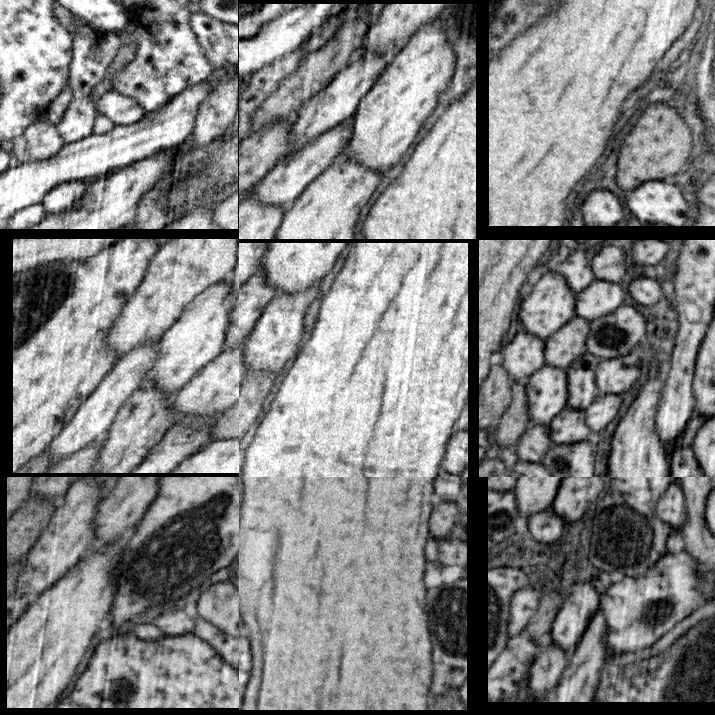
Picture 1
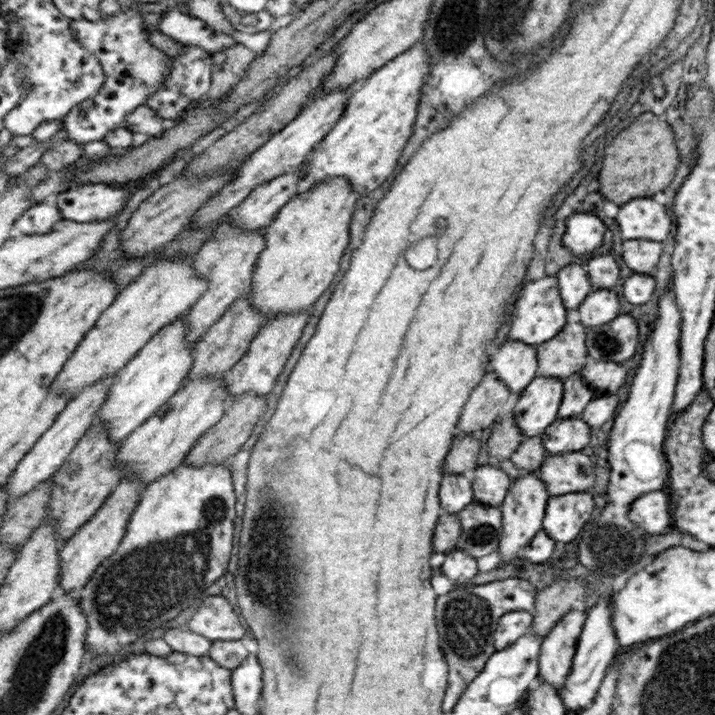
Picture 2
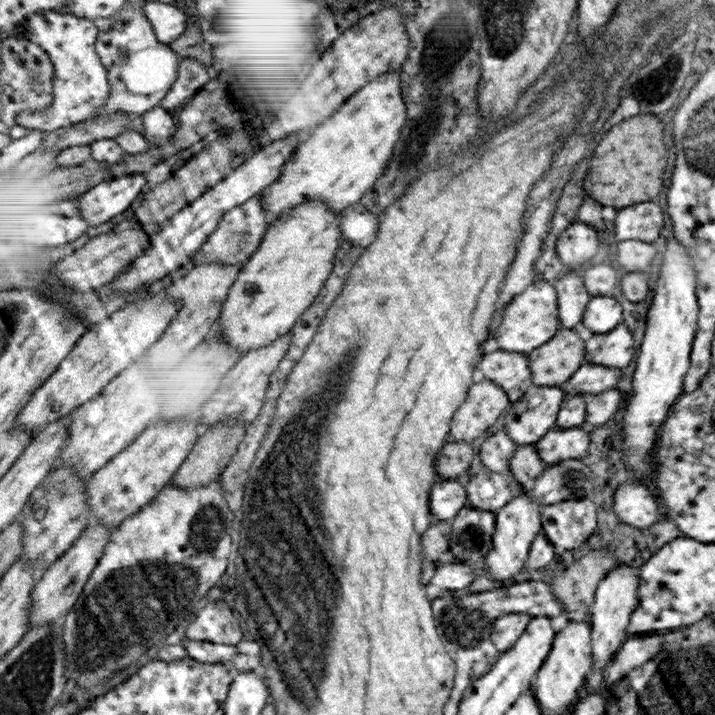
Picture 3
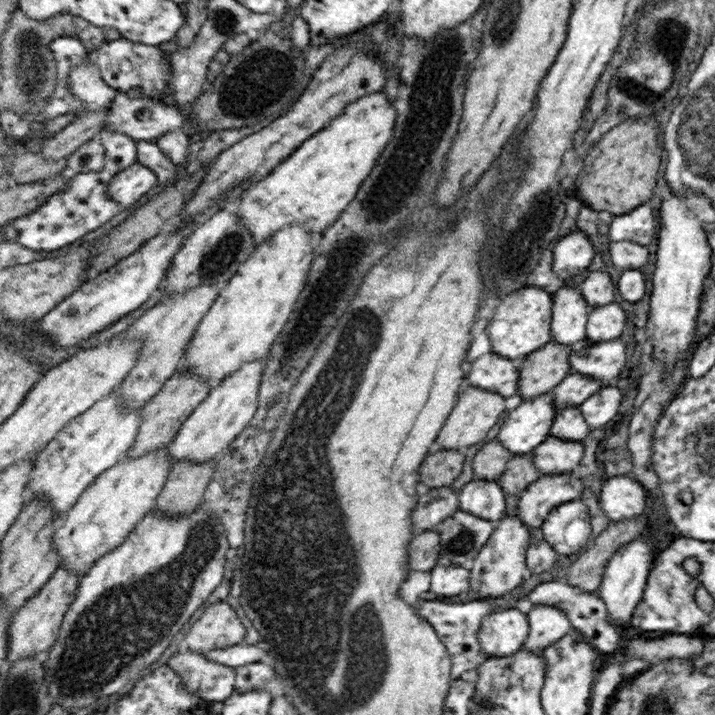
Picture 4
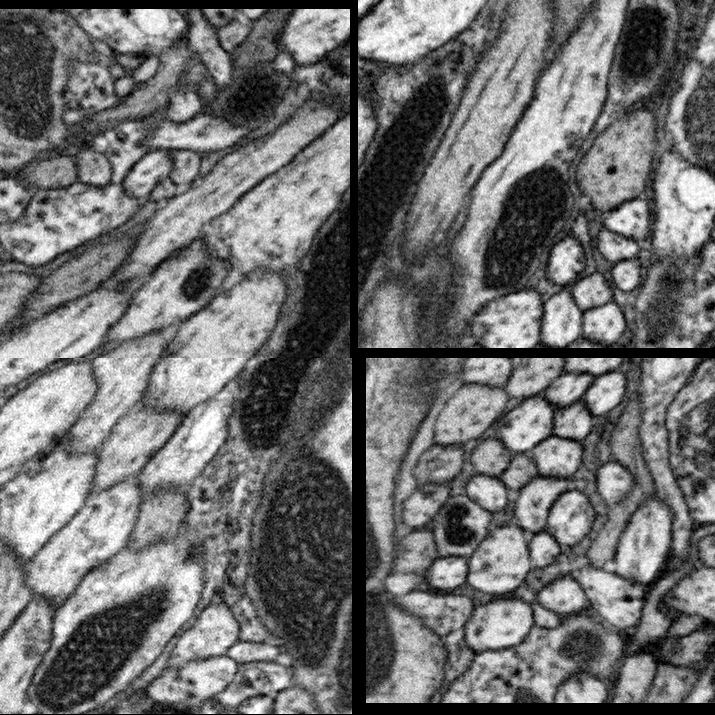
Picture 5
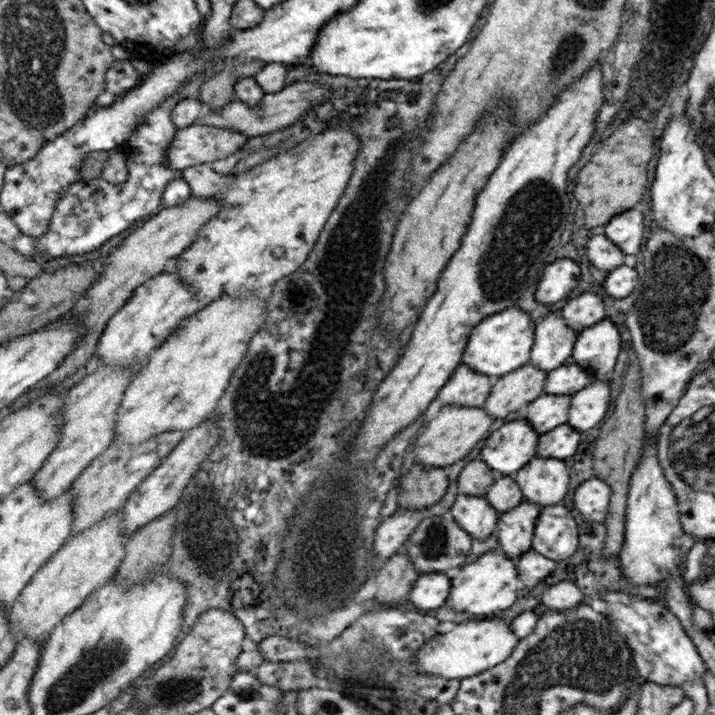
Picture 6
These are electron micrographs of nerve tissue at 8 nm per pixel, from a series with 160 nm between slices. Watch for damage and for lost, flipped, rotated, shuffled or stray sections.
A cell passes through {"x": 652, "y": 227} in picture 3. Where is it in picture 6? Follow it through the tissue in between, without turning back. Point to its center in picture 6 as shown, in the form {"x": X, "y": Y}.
{"x": 627, "y": 233}

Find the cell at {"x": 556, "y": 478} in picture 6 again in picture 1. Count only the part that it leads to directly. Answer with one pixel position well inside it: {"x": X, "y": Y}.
{"x": 570, "y": 428}

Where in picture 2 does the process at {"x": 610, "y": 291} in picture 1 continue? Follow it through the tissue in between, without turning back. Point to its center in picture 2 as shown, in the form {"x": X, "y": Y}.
{"x": 601, "y": 306}

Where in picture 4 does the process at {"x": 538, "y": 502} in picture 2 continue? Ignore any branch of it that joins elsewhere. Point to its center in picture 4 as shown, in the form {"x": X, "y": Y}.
{"x": 500, "y": 565}

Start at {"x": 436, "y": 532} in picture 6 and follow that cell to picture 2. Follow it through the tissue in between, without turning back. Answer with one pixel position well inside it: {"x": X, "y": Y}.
{"x": 480, "y": 527}

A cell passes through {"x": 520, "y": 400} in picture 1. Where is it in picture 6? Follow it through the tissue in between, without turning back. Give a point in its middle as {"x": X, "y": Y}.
{"x": 475, "y": 479}

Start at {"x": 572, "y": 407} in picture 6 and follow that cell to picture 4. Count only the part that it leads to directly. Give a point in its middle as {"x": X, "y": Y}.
{"x": 600, "y": 409}

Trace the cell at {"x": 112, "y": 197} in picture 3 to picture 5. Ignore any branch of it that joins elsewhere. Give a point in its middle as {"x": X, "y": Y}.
{"x": 156, "y": 166}

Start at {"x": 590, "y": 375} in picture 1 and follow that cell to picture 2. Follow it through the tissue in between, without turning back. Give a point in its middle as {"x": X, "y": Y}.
{"x": 578, "y": 393}

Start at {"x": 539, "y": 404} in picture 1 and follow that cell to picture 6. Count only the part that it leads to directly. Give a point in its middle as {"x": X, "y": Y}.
{"x": 513, "y": 446}

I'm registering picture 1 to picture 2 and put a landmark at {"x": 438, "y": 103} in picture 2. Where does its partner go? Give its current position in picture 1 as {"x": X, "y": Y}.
{"x": 437, "y": 106}

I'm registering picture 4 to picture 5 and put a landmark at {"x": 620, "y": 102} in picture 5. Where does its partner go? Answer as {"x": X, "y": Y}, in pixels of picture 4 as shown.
{"x": 620, "y": 112}

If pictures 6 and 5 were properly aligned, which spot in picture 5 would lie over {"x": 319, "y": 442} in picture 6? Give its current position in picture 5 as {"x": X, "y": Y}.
{"x": 313, "y": 441}

